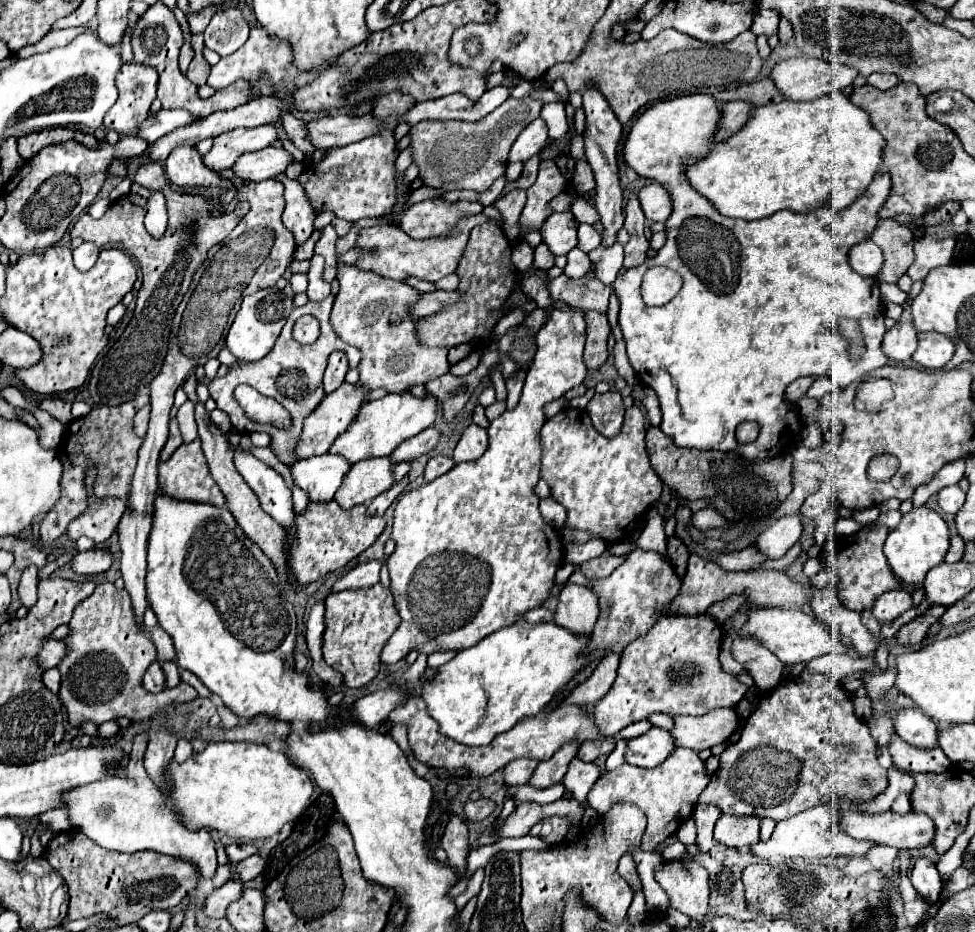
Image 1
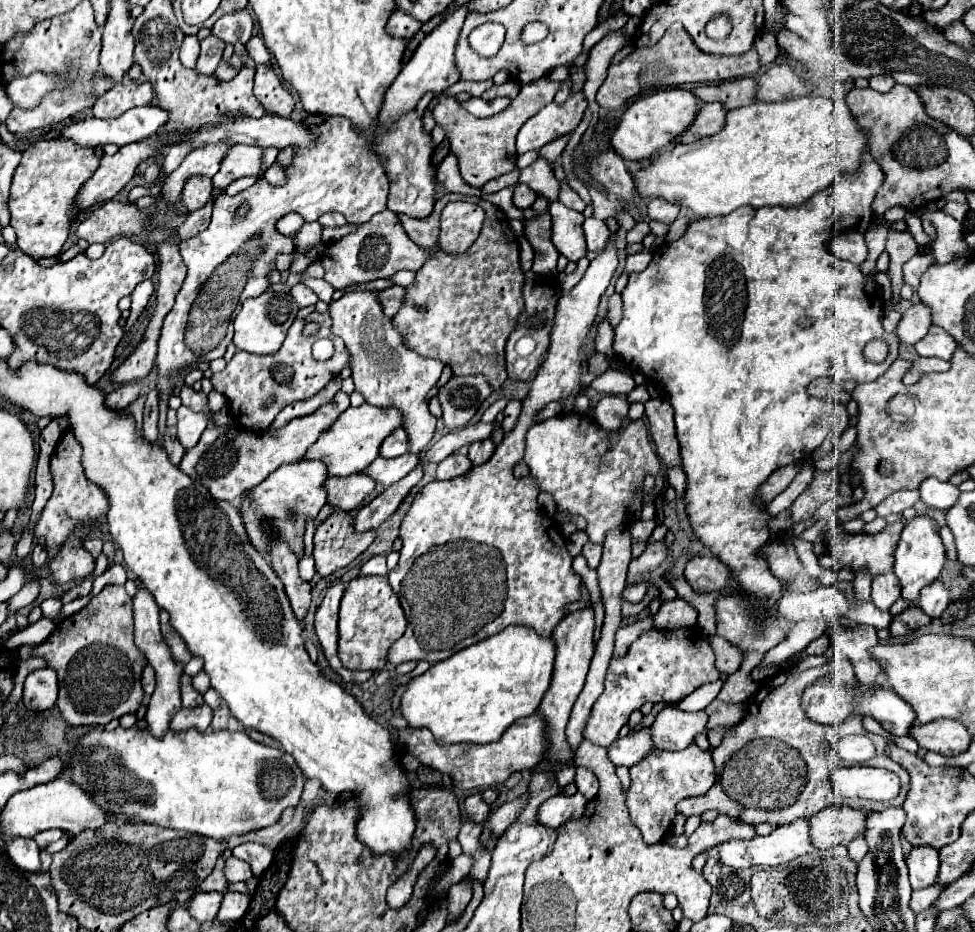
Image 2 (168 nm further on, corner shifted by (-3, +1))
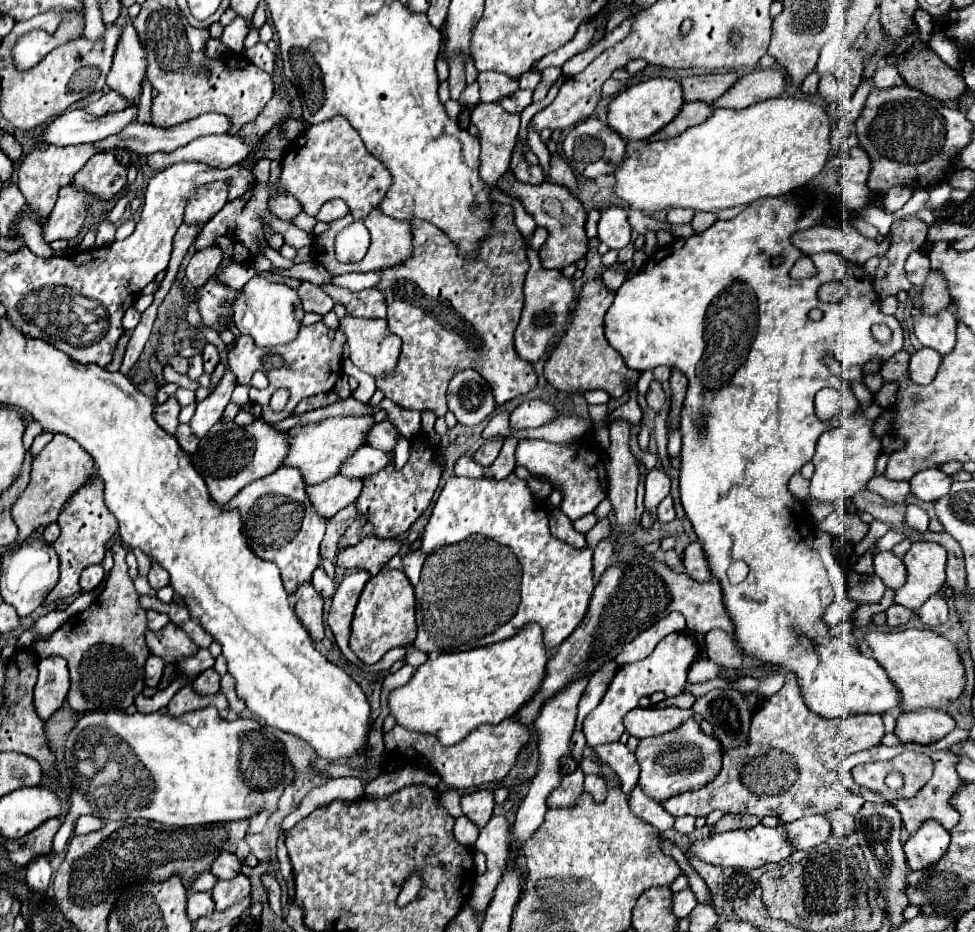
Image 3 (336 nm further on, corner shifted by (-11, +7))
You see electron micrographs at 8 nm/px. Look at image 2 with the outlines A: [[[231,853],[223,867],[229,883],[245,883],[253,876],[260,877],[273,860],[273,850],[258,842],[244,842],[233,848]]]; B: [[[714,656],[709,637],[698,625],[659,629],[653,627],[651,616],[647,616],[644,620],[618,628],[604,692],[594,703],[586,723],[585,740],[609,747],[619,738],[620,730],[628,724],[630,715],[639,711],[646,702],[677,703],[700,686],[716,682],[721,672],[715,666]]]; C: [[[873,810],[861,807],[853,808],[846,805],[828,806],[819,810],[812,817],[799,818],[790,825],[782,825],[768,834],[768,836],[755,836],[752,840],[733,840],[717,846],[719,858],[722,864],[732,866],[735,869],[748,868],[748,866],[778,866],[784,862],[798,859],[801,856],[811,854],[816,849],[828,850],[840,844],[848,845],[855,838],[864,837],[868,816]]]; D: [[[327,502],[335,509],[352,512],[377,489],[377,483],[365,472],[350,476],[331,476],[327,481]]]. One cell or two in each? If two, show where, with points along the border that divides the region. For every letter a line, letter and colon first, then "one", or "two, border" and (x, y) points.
A: two, border (231, 856), (234, 855), (245, 861), (250, 866), (253, 875)
B: two, border (652, 626), (641, 633), (624, 654), (613, 657)
C: two, border (810, 817), (809, 831), (812, 843), (816, 848)
D: one

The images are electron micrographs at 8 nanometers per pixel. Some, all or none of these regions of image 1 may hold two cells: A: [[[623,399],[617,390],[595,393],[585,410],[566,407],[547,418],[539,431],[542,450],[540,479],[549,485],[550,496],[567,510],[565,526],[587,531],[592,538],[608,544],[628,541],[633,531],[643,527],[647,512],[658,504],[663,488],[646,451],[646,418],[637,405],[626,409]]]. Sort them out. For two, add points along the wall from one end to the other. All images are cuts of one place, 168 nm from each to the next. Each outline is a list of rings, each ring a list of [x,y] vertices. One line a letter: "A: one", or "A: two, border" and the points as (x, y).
A: two, border (586, 409), (592, 425), (604, 436), (613, 436), (618, 432), (626, 409)

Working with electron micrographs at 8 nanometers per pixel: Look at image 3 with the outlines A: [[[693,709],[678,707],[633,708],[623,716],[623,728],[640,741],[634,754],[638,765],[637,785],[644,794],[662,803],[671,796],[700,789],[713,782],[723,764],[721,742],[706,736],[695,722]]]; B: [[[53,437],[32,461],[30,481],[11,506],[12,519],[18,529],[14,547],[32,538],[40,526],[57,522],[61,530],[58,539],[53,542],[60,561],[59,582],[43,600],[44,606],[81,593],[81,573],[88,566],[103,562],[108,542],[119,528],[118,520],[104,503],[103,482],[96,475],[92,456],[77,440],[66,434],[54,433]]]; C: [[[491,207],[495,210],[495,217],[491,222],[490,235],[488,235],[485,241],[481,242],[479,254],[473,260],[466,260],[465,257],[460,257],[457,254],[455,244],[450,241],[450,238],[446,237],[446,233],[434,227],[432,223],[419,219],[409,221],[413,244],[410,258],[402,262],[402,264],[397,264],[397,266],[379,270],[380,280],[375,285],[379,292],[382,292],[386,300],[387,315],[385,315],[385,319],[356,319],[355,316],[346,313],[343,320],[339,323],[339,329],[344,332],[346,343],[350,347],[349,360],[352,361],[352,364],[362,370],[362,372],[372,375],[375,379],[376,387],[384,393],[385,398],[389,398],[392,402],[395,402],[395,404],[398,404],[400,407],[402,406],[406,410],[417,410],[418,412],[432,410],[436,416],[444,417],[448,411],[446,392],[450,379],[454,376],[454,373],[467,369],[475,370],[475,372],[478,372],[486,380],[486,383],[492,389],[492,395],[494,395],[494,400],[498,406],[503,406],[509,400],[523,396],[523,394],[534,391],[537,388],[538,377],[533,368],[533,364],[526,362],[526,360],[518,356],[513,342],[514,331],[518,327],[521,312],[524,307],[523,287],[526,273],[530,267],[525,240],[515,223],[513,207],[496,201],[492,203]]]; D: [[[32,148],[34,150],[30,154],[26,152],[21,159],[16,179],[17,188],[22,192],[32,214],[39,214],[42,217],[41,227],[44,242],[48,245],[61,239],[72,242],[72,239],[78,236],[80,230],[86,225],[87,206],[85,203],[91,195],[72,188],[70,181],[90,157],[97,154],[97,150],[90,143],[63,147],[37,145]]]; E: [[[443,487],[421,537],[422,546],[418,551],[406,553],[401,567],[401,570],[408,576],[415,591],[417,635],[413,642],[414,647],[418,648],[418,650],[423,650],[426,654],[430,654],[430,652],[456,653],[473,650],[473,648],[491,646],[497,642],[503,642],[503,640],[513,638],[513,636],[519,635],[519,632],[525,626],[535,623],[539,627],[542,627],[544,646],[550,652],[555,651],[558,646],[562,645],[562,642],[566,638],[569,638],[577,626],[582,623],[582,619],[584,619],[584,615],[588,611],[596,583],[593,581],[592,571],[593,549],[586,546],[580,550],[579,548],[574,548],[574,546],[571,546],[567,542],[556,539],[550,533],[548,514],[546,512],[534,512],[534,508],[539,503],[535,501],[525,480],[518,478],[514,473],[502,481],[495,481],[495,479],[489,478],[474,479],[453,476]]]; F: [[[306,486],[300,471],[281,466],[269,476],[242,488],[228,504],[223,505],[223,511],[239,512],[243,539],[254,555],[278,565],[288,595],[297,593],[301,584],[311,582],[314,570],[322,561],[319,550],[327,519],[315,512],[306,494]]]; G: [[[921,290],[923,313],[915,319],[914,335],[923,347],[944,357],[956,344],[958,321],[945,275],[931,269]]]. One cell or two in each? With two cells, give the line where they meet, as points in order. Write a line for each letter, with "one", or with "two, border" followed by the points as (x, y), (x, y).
A: two, border (691, 718), (688, 717), (669, 731), (640, 739)
B: two, border (95, 474), (65, 501), (58, 513), (57, 521)
C: two, border (385, 318), (387, 327), (400, 340), (400, 354), (392, 369), (373, 376)
D: two, border (69, 185), (64, 185), (57, 190), (56, 201), (43, 220)
E: one
F: one
G: two, border (951, 307), (944, 307), (932, 314), (923, 313)

